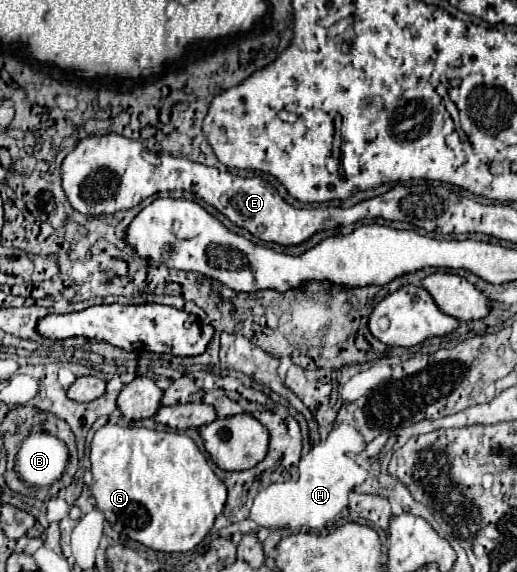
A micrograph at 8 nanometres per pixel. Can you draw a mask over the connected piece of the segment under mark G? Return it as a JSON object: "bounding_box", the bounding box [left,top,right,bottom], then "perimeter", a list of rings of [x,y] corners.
{"bounding_box":[91,425,227,553],"perimeter":[[[103,425],[95,431],[91,441],[91,473],[93,487],[91,493],[97,501],[97,509],[105,515],[111,527],[127,537],[165,553],[188,552],[203,541],[211,531],[215,517],[223,511],[227,489],[225,483],[213,473],[209,461],[193,443],[191,437],[183,433],[155,431],[145,427],[119,427]]]}

